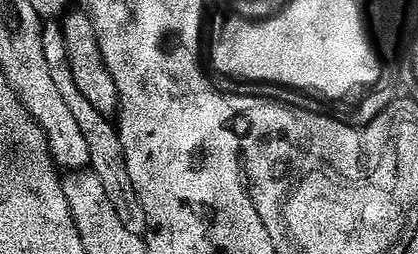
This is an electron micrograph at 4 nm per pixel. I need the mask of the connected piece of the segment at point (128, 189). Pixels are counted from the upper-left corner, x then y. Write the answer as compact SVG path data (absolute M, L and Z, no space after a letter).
M50 25L43 30L42 49L52 75L52 81L56 83L60 97L64 97L64 102L68 105L72 117L76 117L76 125L80 125L80 133L84 133L84 141L88 143L89 170L93 171L104 185L108 197L121 212L122 220L126 222L126 228L135 233L141 232L144 227L142 206L138 204L138 198L134 195L135 184L131 183L128 177L124 149L120 145L115 124L107 116L98 112L96 105L90 104L84 97L84 93L80 93L80 89L76 89L76 81L72 77L72 69L66 59L66 38L57 26Z

